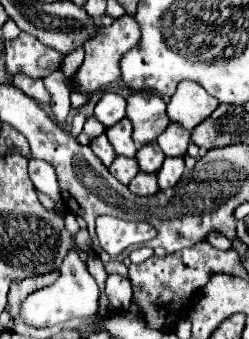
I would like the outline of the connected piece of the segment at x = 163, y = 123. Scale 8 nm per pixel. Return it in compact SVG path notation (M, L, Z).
M134 92L128 96L126 116L134 126L134 142L144 146L154 142L170 124L166 116L166 104L158 94Z

